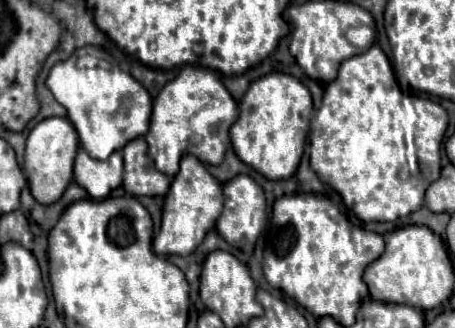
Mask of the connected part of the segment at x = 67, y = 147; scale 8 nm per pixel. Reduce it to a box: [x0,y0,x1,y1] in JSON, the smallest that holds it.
[24,117,78,205]

